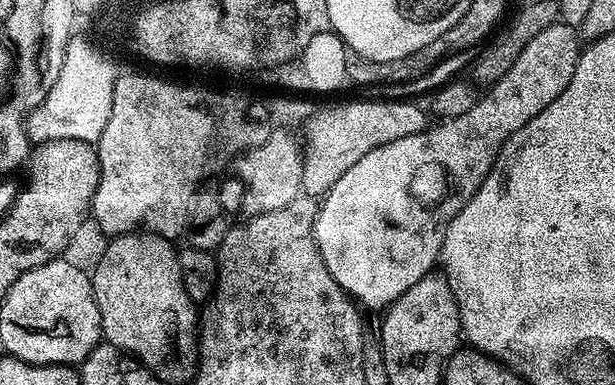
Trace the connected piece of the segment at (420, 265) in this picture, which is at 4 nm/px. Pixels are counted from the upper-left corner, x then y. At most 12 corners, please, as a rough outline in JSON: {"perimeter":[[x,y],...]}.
{"perimeter":[[565,23],[461,117],[365,153],[315,240],[352,300],[436,270],[447,222],[565,89]]}

